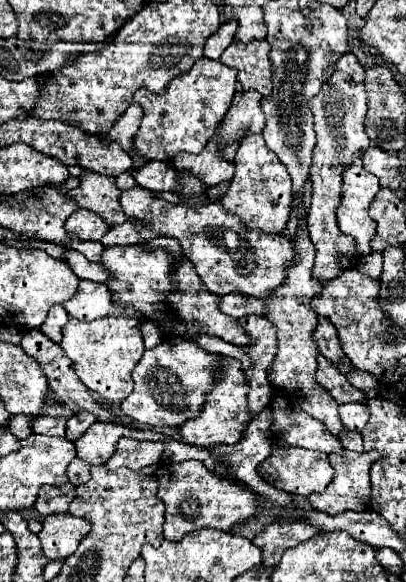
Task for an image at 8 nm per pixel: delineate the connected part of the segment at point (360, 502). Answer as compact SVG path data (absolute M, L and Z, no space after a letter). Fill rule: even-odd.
M345 450L343 454L329 454L329 462L335 470L333 474L333 480L331 484L323 490L323 492L315 492L309 496L309 502L313 508L321 510L321 512L327 512L331 516L335 514L341 514L345 510L367 510L370 507L371 500L371 482L369 476L369 470L371 468L371 462L377 460L379 454L377 452L351 452L351 450Z

